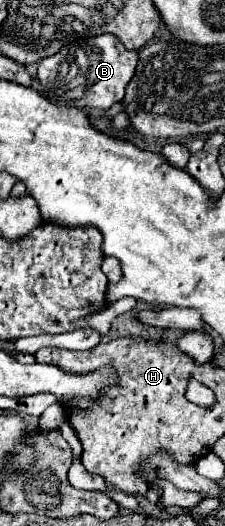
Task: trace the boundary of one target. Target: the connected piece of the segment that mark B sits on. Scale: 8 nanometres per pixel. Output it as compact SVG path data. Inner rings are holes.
M102 34L84 42L64 46L54 56L44 58L38 64L38 82L44 90L44 96L56 106L108 110L112 104L124 98L124 88L134 76L136 60L136 50L124 48L122 42L112 34Z

